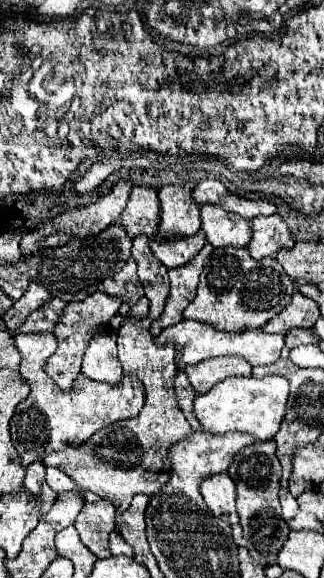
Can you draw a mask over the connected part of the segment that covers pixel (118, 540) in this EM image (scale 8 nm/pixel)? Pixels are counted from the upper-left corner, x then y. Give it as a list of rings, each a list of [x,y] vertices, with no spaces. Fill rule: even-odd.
[[[118,531],[110,533],[110,551],[112,551],[112,557],[118,557],[118,555],[134,557],[134,549],[120,537]]]

